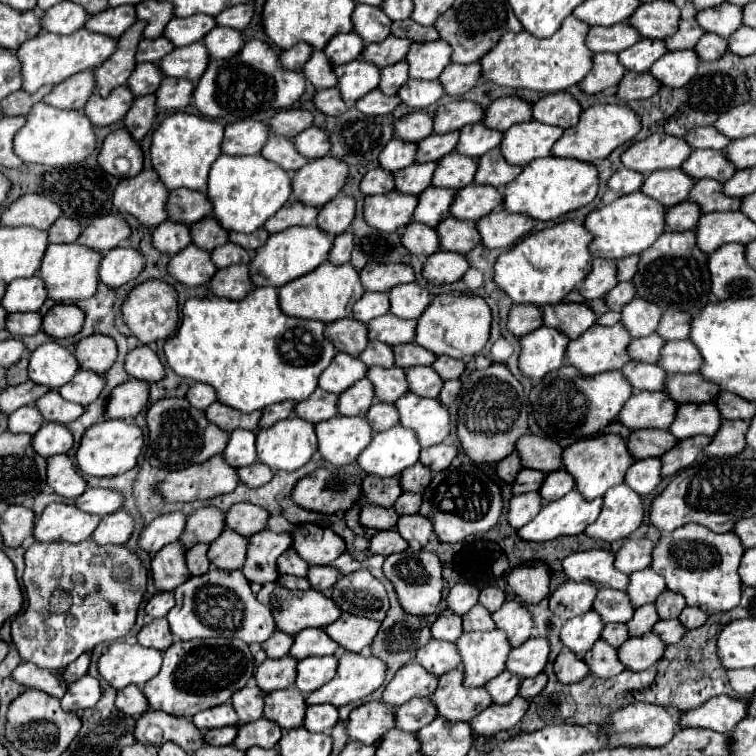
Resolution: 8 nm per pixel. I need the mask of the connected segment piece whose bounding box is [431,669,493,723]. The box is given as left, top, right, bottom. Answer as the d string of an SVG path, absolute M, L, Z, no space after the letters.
M461 669L441 675L439 687L435 695L431 695L431 699L435 701L439 715L445 717L449 723L471 721L475 715L479 715L479 711L483 711L493 703L485 687L469 689L463 685Z

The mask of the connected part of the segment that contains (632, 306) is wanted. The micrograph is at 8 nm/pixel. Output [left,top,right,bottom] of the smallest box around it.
[621,299,663,337]

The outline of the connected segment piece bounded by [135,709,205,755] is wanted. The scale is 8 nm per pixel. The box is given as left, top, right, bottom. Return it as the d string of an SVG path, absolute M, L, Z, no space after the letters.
M147 711L137 719L135 739L161 747L165 741L179 743L189 755L197 751L205 741L203 733L189 719L179 719L163 711Z

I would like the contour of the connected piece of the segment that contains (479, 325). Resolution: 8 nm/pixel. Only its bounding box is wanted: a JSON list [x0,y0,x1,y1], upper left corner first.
[415,293,491,359]

